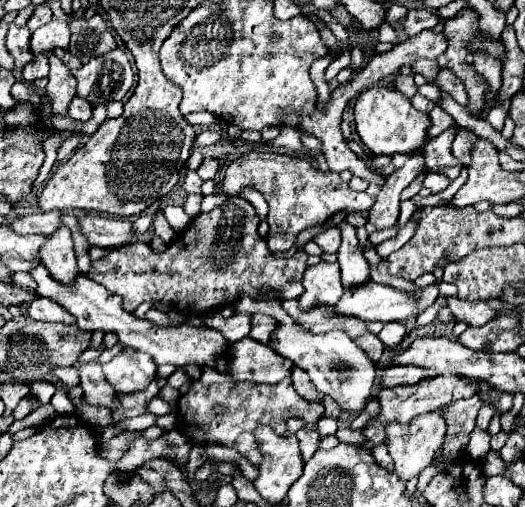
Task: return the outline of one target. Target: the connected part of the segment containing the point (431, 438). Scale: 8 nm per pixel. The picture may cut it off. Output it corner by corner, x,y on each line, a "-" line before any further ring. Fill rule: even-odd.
431,412
431,414
415,418
413,422
409,422
409,426
399,426
399,422
389,422
389,426
385,426
385,434
387,434
385,444
389,448
393,462
395,462
395,474
403,482
407,482
411,478
417,478
427,466
433,464
435,452
443,444
445,420
443,420
441,412

